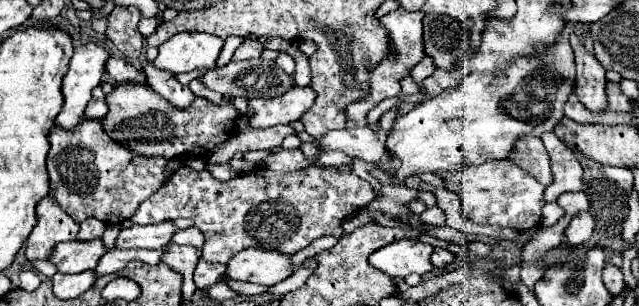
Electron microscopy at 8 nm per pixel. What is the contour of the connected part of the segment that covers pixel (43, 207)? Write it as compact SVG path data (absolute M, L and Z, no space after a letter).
M46 196L36 206L38 224L28 236L26 242L26 258L34 260L48 260L54 244L76 240L80 226L56 204L54 198Z

